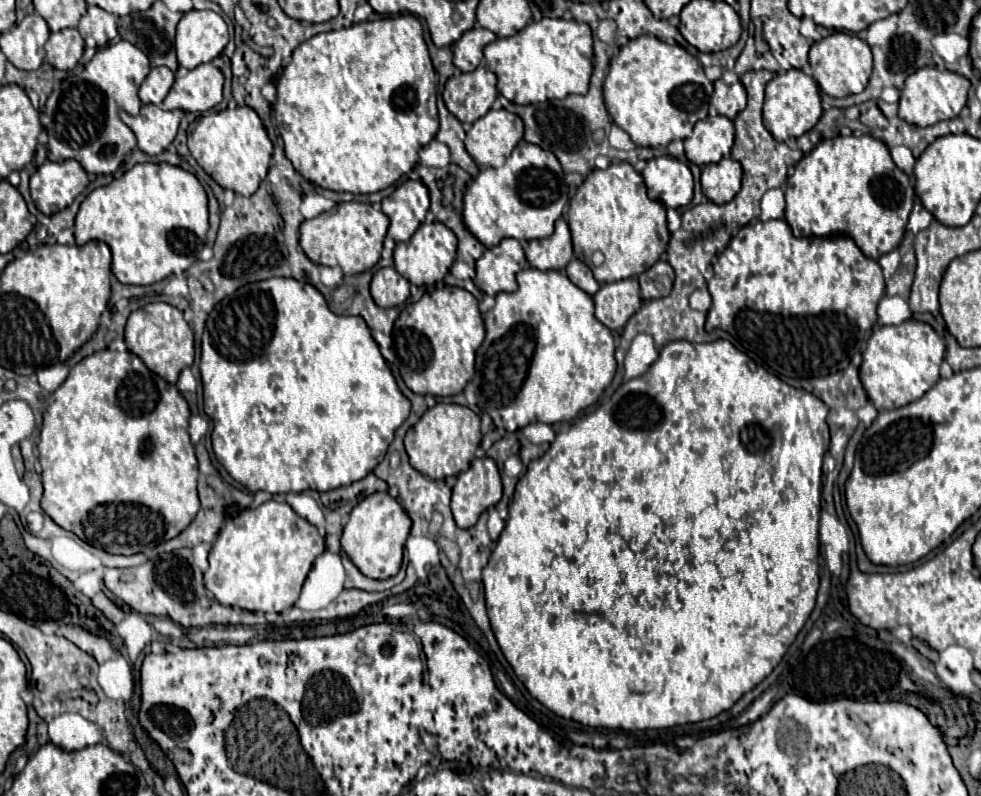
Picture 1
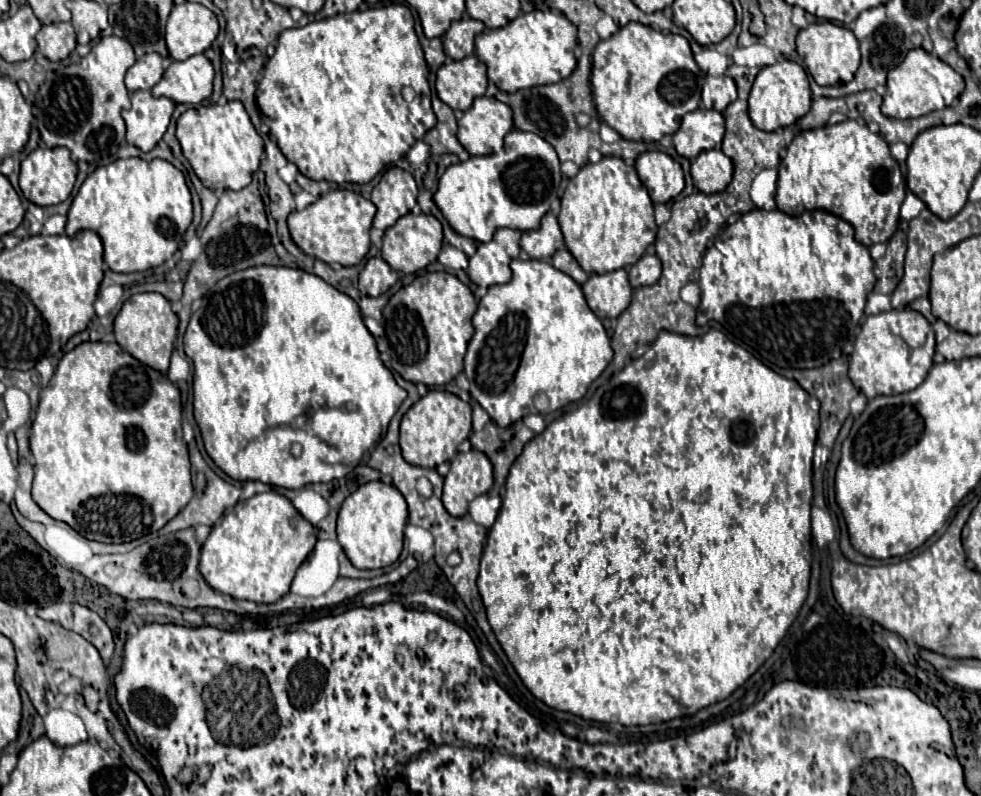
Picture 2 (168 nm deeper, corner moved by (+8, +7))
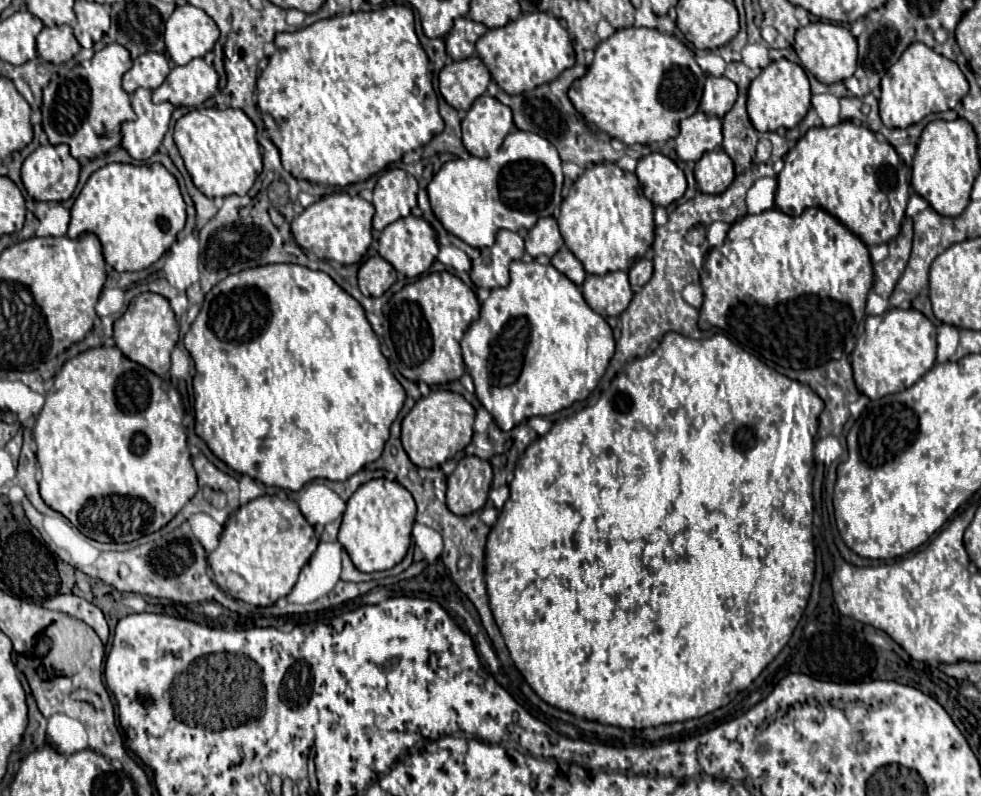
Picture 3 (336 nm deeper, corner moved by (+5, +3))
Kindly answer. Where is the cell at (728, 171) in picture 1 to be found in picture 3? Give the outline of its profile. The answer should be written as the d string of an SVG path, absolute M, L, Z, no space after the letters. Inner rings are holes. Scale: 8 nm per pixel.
M714 150L696 162L694 176L700 192L722 194L734 180L734 164L724 150Z

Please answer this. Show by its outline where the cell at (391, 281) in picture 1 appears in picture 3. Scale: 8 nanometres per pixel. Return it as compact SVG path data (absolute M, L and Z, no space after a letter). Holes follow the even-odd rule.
M382 256L368 258L358 270L358 286L364 296L382 296L396 282L396 270Z

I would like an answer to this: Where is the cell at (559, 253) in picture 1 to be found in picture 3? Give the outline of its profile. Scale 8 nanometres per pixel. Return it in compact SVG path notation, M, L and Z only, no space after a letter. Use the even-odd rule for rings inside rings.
M542 218L538 220L538 224L534 228L528 230L526 234L526 252L536 258L540 254L552 258L554 252L558 252L558 248L564 244L558 224L554 218Z

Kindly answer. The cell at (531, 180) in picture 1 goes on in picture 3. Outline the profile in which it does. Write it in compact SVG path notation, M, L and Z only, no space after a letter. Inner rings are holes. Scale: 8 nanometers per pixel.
M514 130L504 138L504 144L492 156L486 158L468 156L466 160L454 158L450 162L444 162L442 168L434 174L432 182L428 184L428 198L436 218L450 234L458 236L472 248L490 248L490 244L494 244L498 230L512 230L512 232L518 232L520 228L530 230L540 218L552 216L556 206L560 206L562 202L560 194L562 182L564 174L558 150L546 138L534 132Z

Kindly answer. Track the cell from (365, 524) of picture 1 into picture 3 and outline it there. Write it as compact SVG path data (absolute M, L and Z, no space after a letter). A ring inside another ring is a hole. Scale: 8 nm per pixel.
M376 478L362 484L348 500L338 542L344 546L360 572L388 570L402 562L410 546L416 504L412 494L396 480Z

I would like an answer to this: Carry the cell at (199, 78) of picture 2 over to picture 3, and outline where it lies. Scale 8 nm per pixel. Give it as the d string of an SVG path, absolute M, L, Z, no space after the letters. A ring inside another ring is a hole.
M194 58L184 66L174 66L162 86L152 92L152 102L170 102L174 106L200 106L204 104L218 86L216 70L204 62L204 58Z

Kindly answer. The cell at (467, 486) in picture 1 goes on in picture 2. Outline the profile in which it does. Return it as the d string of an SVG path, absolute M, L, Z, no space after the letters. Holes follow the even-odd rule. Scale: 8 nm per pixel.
M477 450L459 452L451 462L451 472L445 476L443 506L459 518L469 512L469 502L487 494L493 486L493 466L489 458Z

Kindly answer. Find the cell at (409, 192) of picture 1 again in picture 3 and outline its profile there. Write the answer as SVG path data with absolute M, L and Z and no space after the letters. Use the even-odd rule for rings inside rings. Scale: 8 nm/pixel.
M388 168L374 188L376 214L372 218L372 226L376 230L384 230L394 220L408 216L417 206L417 186L417 180L402 168Z

